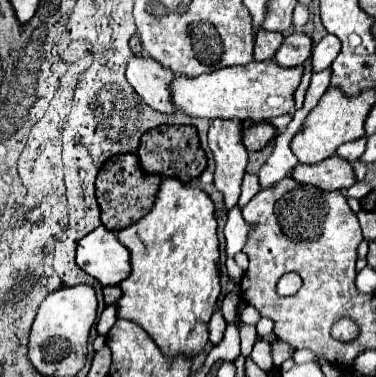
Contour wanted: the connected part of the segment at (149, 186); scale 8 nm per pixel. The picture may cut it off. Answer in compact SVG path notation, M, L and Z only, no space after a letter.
M135 153L111 157L97 175L97 201L101 207L101 223L109 231L121 231L133 225L151 211L159 185L161 185L161 177L145 173L139 167L139 159Z

